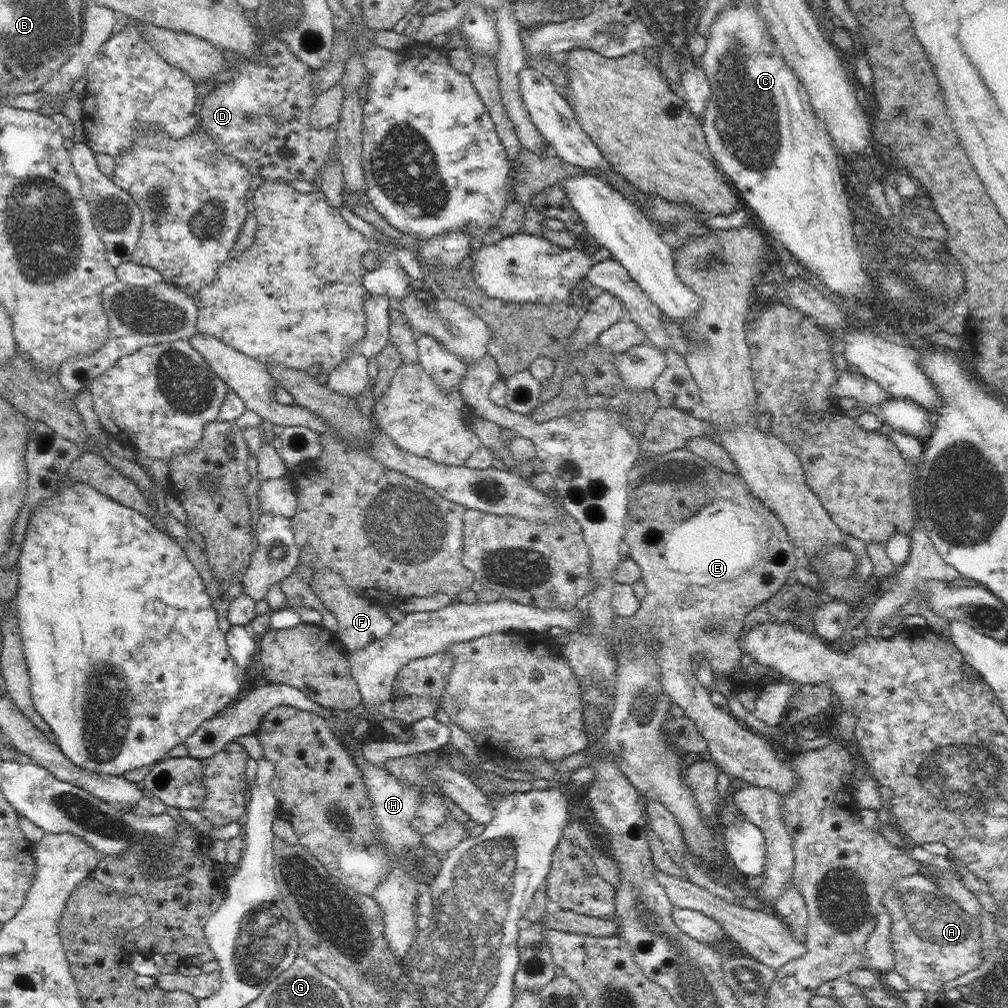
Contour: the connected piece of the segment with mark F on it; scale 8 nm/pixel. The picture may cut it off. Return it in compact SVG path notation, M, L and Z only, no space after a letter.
M302 546L299 562L304 567L310 568L312 579L314 579L311 584L313 593L336 617L340 627L336 636L342 641L346 652L367 647L370 643L382 640L390 634L390 630L394 628L394 622L383 612L382 606L373 604L366 597L361 597L354 590L351 590L342 576L339 576L336 572L331 572L331 568L326 567L318 559L317 553L313 552L312 546Z

